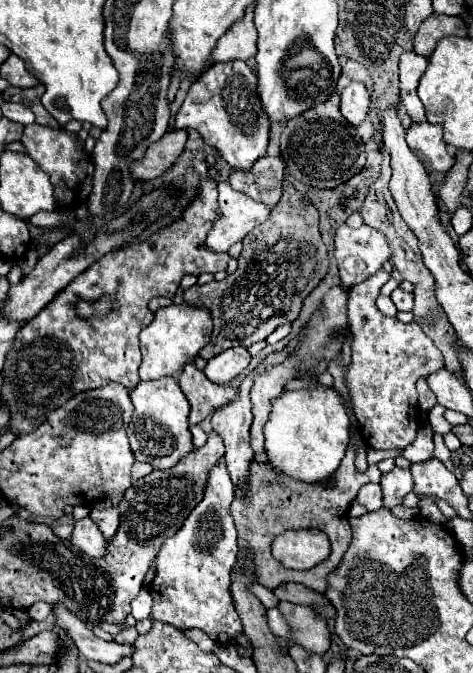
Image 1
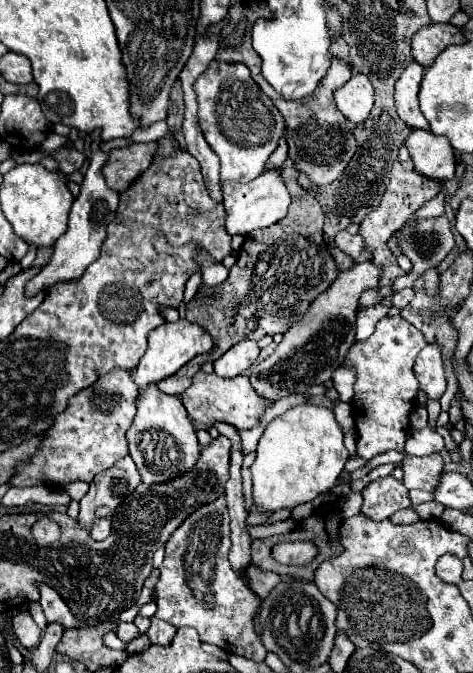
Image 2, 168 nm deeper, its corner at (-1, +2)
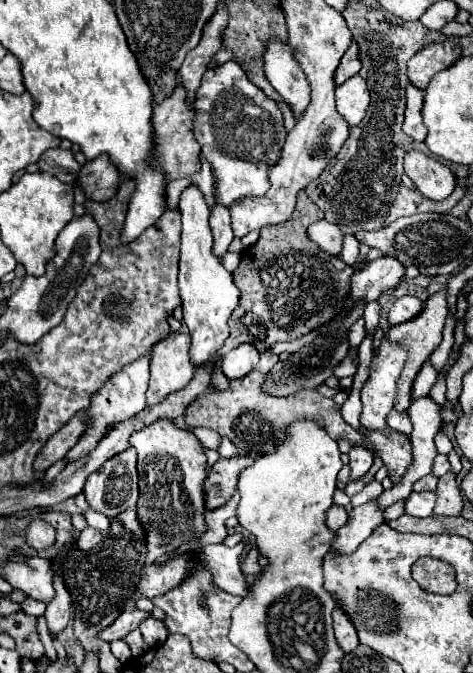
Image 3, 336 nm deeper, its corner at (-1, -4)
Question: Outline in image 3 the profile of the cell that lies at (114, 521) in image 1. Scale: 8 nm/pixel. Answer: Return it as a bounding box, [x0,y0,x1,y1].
[77,526,103,550]

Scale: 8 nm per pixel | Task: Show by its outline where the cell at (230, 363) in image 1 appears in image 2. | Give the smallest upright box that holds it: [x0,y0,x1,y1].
[215,340,259,378]

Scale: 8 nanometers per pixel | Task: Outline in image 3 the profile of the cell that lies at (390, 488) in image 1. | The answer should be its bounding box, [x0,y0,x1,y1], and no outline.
[333,500,385,554]

